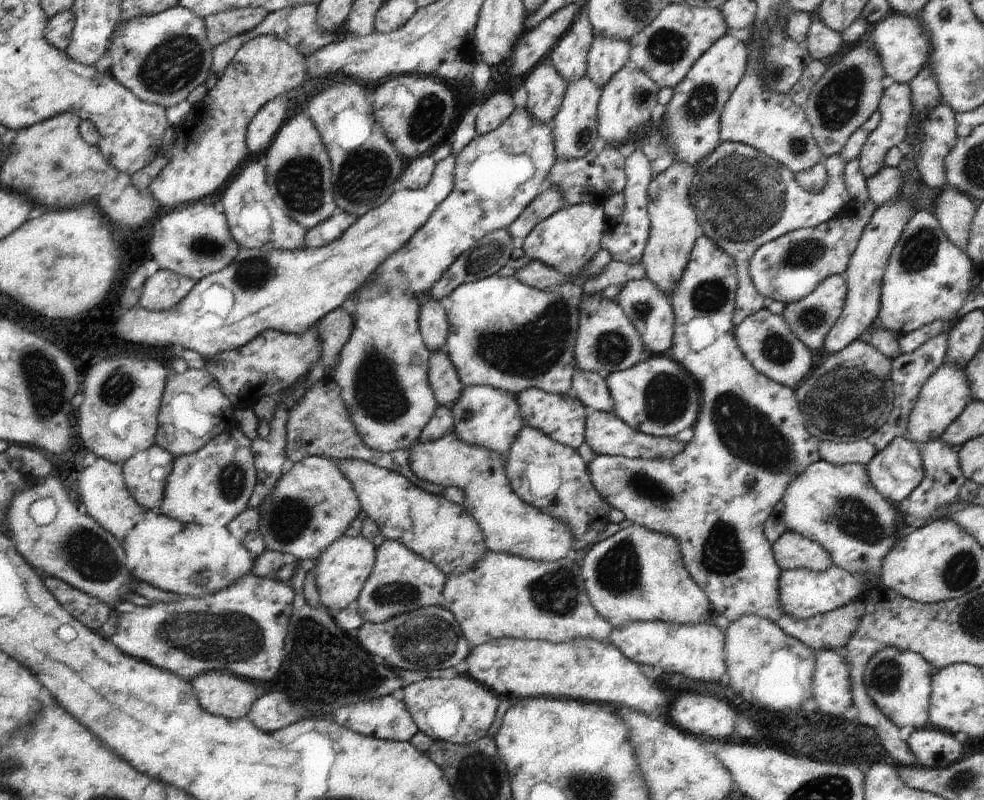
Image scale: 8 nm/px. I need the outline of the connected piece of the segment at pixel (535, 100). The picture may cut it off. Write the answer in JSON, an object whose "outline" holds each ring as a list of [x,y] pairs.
{"outline":[[[545,61],[536,65],[525,79],[527,93],[526,112],[532,120],[550,125],[562,104],[567,82]]]}

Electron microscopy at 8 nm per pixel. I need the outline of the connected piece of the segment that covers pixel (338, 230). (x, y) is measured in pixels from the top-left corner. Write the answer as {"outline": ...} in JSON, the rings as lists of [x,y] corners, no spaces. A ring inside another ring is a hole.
{"outline":[[[341,211],[328,217],[324,222],[307,229],[304,239],[305,248],[318,248],[338,240],[342,233],[356,222],[357,216]]]}

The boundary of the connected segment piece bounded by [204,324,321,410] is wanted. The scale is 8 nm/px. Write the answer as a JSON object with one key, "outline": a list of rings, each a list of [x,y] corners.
{"outline":[[[316,324],[300,334],[266,330],[240,348],[205,359],[204,369],[216,380],[233,408],[252,408],[263,396],[277,396],[293,387],[296,380],[306,376],[316,366],[316,362],[321,362],[320,338],[316,334]]]}

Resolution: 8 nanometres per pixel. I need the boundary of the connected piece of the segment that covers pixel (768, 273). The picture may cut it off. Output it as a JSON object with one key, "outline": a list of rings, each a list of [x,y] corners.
{"outline":[[[868,198],[860,208],[851,205],[838,217],[814,228],[796,229],[760,246],[749,262],[749,274],[756,290],[765,298],[787,305],[814,292],[825,278],[842,275],[876,208]]]}

